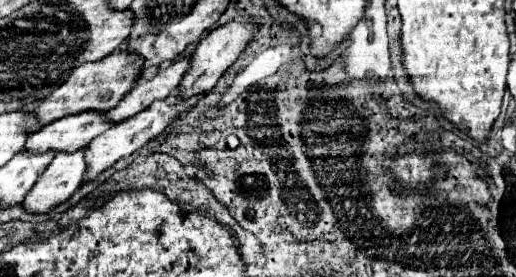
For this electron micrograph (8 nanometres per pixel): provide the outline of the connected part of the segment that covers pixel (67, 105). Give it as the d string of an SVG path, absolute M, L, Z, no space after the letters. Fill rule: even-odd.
M127 51L107 55L107 59L101 59L99 63L83 63L81 67L71 71L69 79L61 87L57 87L47 99L43 99L35 105L33 115L39 121L37 125L43 127L51 121L57 121L67 115L77 115L83 111L99 111L99 113L109 111L135 85L137 77L141 73L141 67L143 67L143 61L139 61L139 57L135 57Z

